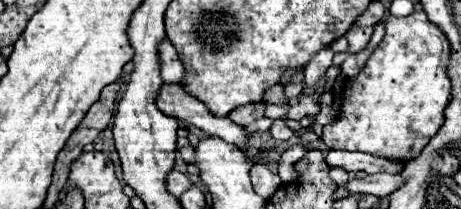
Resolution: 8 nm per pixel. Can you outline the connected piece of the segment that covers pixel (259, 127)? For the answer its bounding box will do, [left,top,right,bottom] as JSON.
[244,117,272,135]

